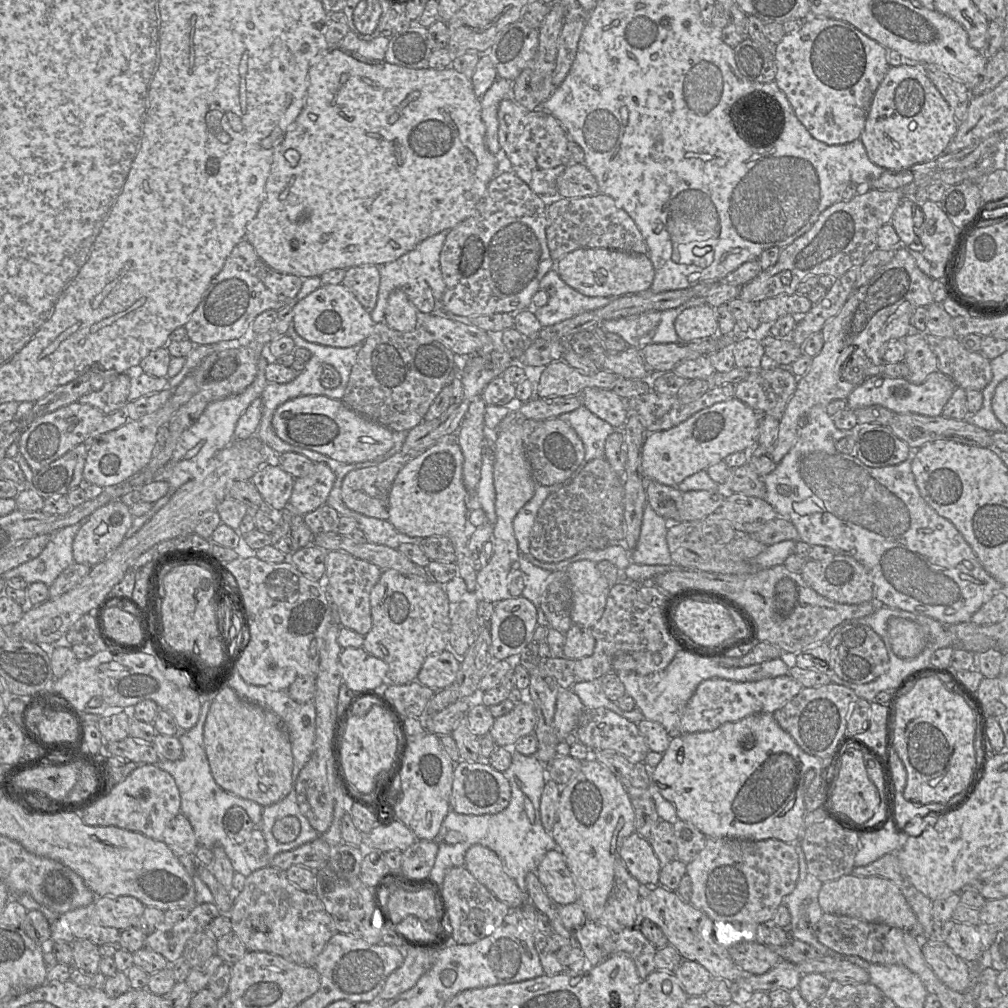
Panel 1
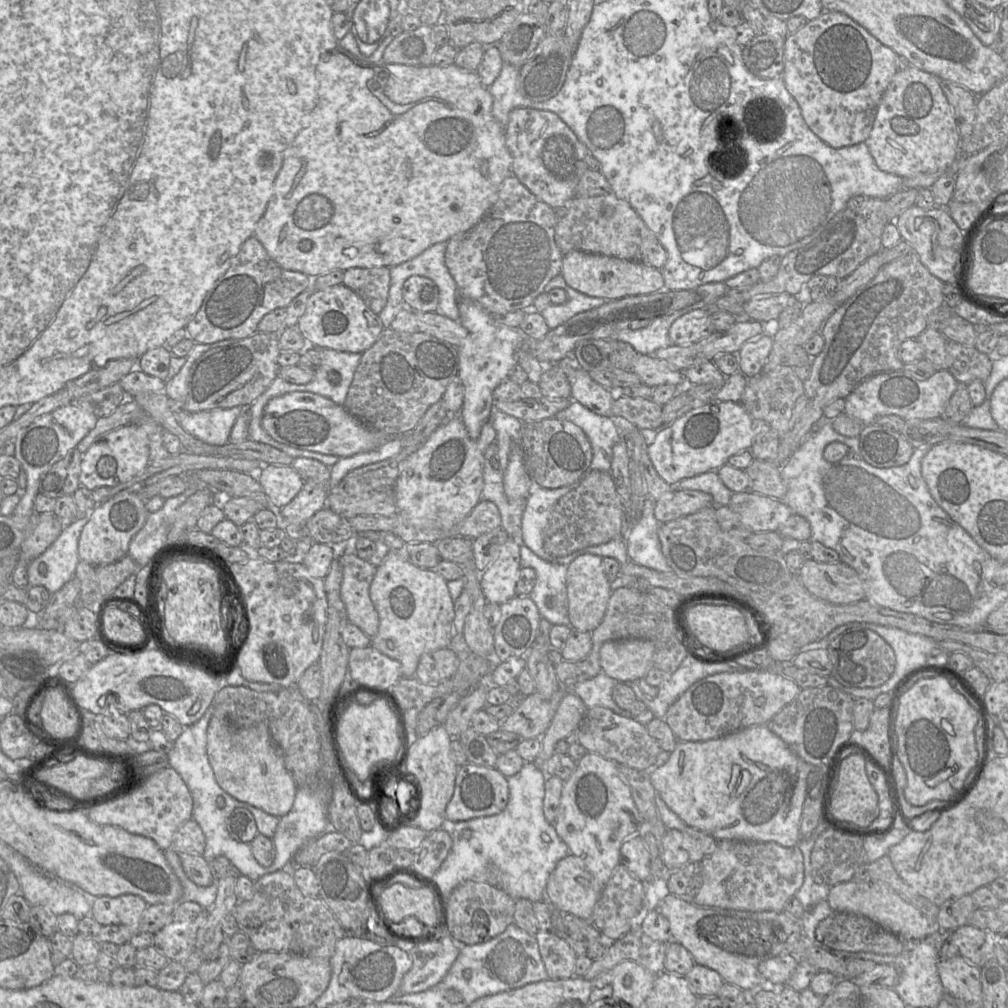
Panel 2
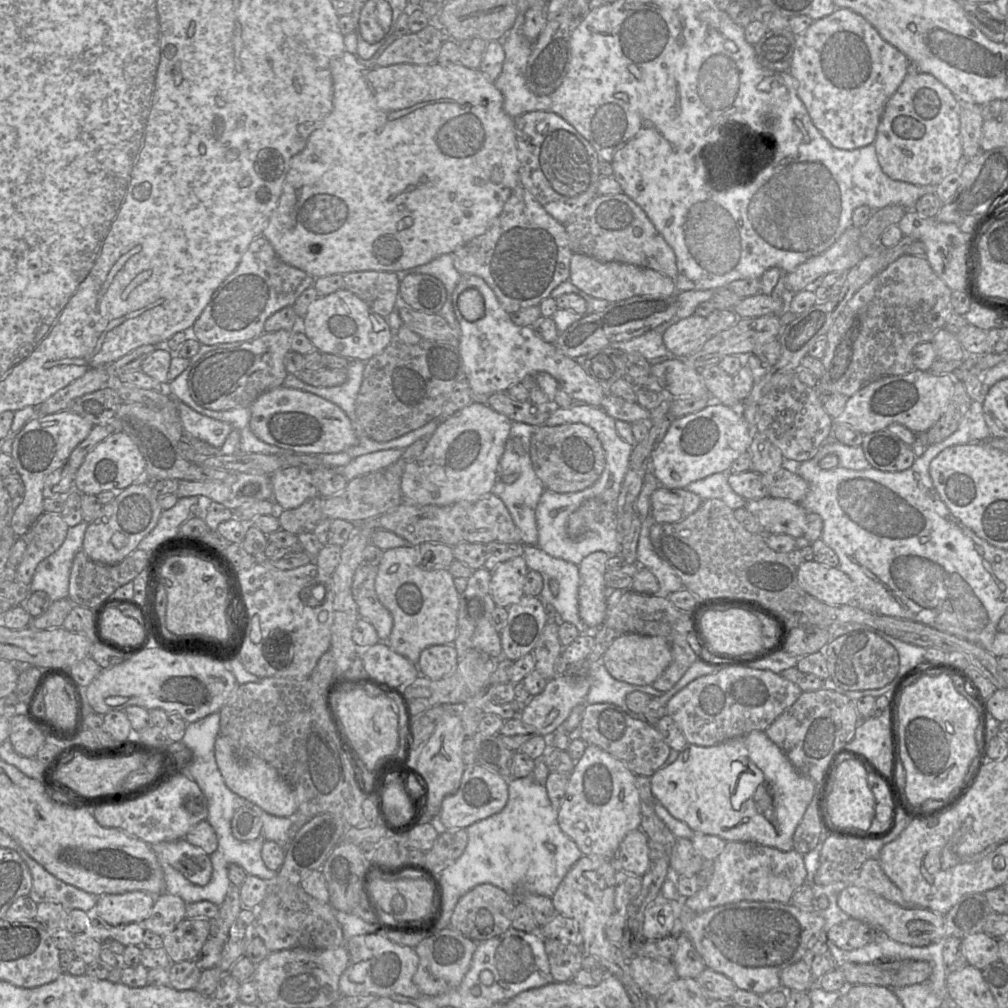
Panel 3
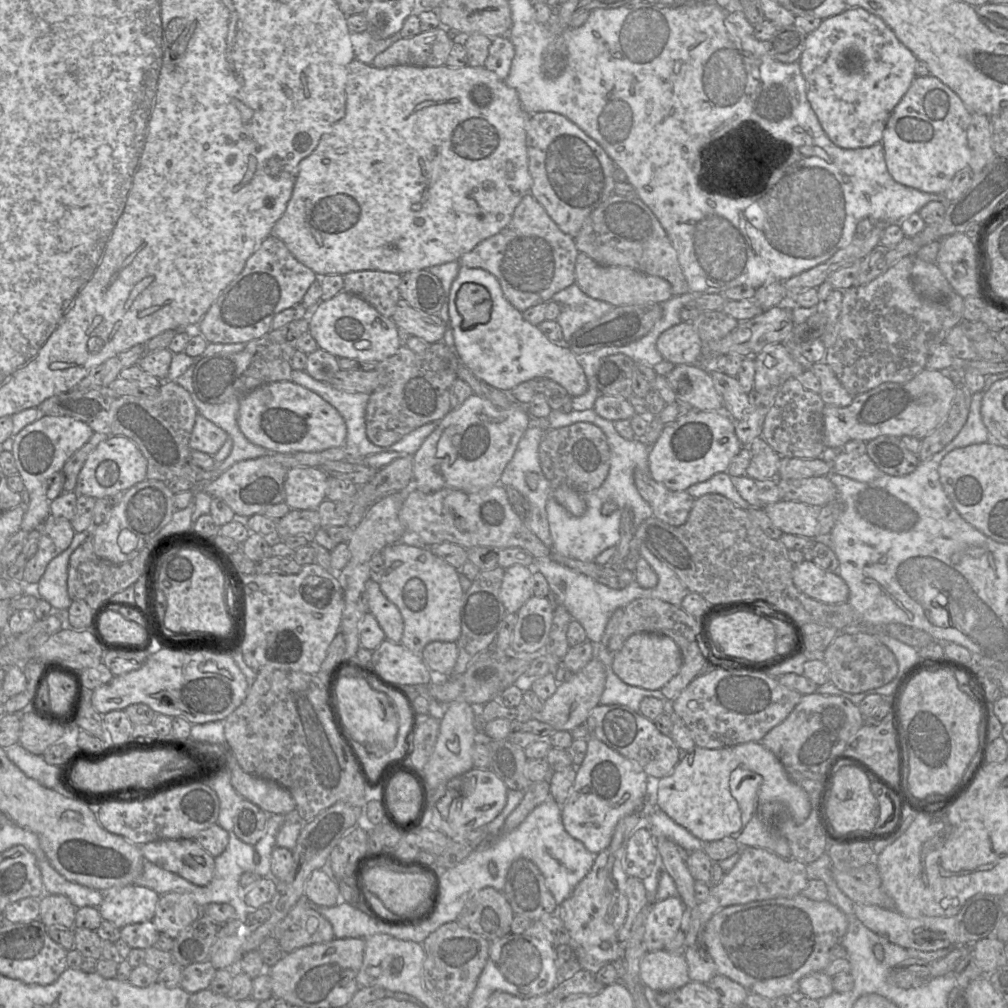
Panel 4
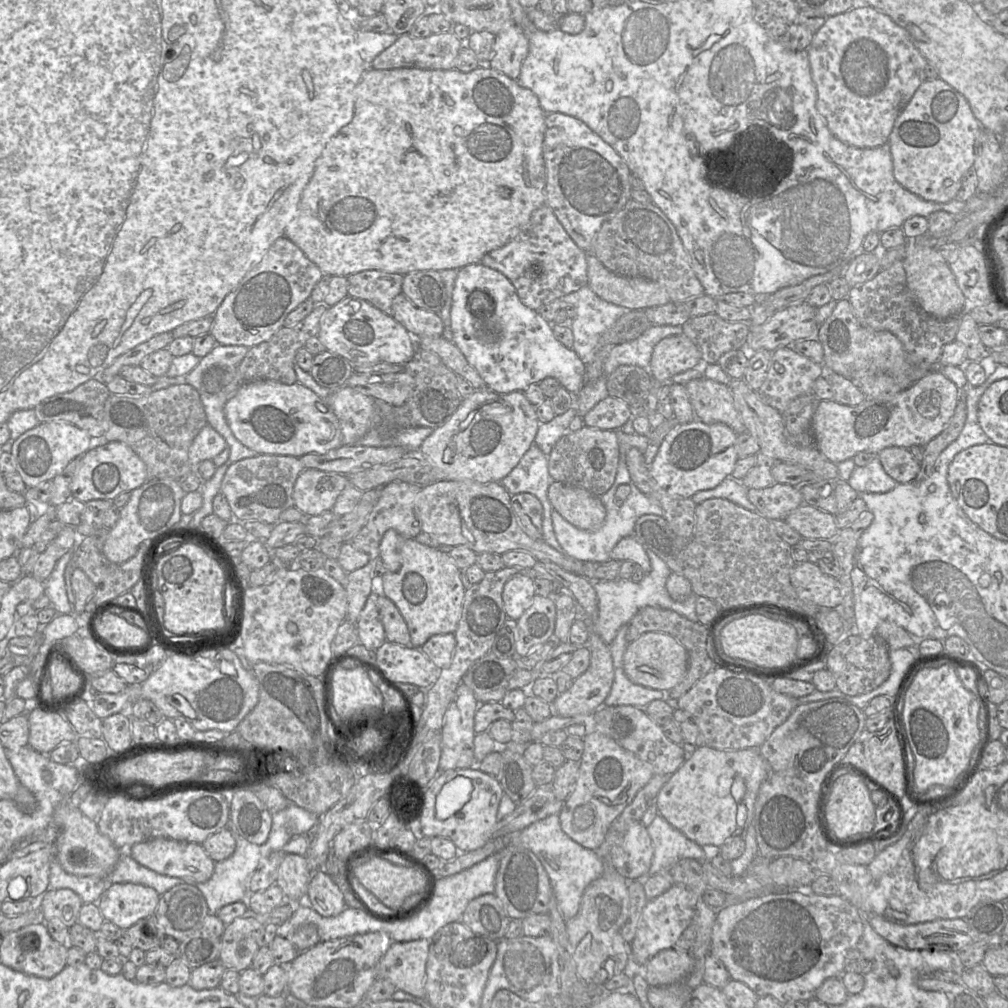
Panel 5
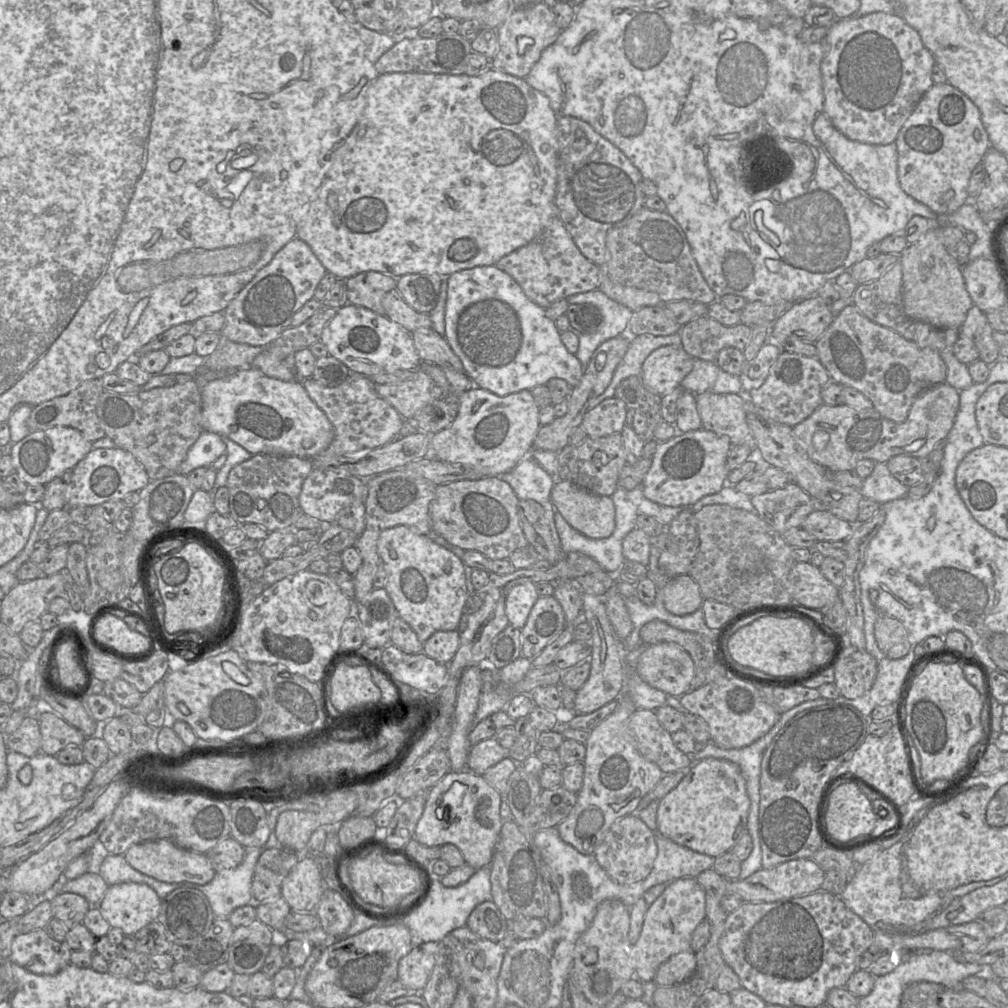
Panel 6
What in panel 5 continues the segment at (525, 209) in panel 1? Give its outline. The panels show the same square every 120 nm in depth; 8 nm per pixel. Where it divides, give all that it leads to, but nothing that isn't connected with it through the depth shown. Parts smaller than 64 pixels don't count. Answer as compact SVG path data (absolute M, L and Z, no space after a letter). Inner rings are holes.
M547 205L537 208L521 233L500 248L485 254L480 261L504 274L515 287L520 301L532 310L588 286L586 253L567 234L552 209Z

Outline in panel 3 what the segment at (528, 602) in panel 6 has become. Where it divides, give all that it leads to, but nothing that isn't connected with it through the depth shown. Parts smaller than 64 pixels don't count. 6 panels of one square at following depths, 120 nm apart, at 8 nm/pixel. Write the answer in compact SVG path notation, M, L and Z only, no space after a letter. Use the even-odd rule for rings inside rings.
M517 556L491 571L490 593L497 606L508 608L520 601L528 570L524 557Z

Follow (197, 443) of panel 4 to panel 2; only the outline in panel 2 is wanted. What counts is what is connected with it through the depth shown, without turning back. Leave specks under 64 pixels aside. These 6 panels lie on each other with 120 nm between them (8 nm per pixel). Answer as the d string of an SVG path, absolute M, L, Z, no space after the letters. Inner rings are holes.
M245 407L214 409L190 413L180 409L176 419L182 428L210 445L224 446L230 441L232 428Z

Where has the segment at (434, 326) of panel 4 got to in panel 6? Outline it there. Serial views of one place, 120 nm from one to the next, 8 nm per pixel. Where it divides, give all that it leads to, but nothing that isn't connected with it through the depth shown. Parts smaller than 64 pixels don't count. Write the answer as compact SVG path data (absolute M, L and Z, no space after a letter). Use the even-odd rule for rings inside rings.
M397 289L387 292L382 298L385 315L409 332L420 328L432 328L429 314L411 308Z

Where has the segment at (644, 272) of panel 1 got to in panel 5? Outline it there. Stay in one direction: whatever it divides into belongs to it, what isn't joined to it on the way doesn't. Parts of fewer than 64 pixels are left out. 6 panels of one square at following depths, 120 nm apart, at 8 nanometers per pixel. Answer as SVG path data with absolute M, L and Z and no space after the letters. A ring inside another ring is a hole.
M587 254L588 286L603 300L629 310L647 309L670 302L660 284L639 277L625 277L609 271L594 254Z

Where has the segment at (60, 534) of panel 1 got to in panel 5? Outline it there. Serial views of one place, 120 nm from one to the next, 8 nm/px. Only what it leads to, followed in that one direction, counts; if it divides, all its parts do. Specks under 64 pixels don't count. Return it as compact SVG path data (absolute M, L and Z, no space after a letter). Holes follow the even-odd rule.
M79 539L76 540L72 548L58 560L50 576L44 582L44 593L49 597L51 606L55 609L57 614L72 613L72 606L66 594L64 571L78 546Z

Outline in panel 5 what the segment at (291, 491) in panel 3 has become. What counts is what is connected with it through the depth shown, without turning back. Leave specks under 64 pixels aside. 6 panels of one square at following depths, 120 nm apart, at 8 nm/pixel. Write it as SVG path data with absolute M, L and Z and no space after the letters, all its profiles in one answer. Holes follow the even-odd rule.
M304 469L294 484L294 506L307 517L318 516L332 510L348 484L350 482L344 474Z

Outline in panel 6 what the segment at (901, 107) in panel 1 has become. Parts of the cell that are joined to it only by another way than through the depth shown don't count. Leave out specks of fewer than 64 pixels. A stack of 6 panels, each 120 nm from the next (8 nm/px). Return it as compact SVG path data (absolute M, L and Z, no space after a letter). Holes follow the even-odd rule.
M948 82L933 84L898 133L895 144L898 152L898 179L902 190L930 208L937 216L950 215L965 203L974 204L968 197L968 185L975 167L982 164L991 147L978 107L960 90Z

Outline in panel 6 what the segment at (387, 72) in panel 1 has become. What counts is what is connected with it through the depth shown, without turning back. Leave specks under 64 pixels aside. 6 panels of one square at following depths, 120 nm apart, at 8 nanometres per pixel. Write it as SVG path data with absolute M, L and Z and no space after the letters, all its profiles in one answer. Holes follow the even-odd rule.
M493 68L477 76L418 72L378 75L369 88L362 117L333 154L316 196L297 225L297 238L312 249L326 271L343 280L368 271L381 272L395 278L415 273L437 273L448 277L464 269L495 265L502 257L532 241L552 218L558 217L557 117L548 97L530 86L524 78Z

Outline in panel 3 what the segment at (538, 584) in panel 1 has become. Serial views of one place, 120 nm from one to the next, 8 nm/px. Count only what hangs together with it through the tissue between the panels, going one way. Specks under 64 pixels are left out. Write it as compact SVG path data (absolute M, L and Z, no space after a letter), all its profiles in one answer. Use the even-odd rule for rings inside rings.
M524 545L524 560L529 570L542 575L543 589L540 600L551 603L564 622L572 623L581 633L591 631L581 620L578 608L579 569L578 565L555 558L543 551L538 545ZM555 579L559 583L558 595L553 595L549 582Z

